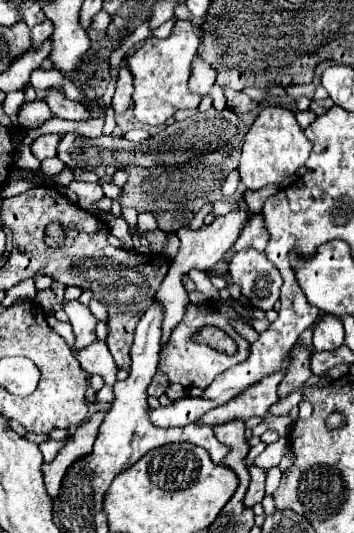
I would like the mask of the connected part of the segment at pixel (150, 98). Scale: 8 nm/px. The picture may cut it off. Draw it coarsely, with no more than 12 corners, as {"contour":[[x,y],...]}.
{"contour":[[190,21],[146,37],[126,57],[134,115],[166,123],[194,109],[188,91],[200,45]]}

